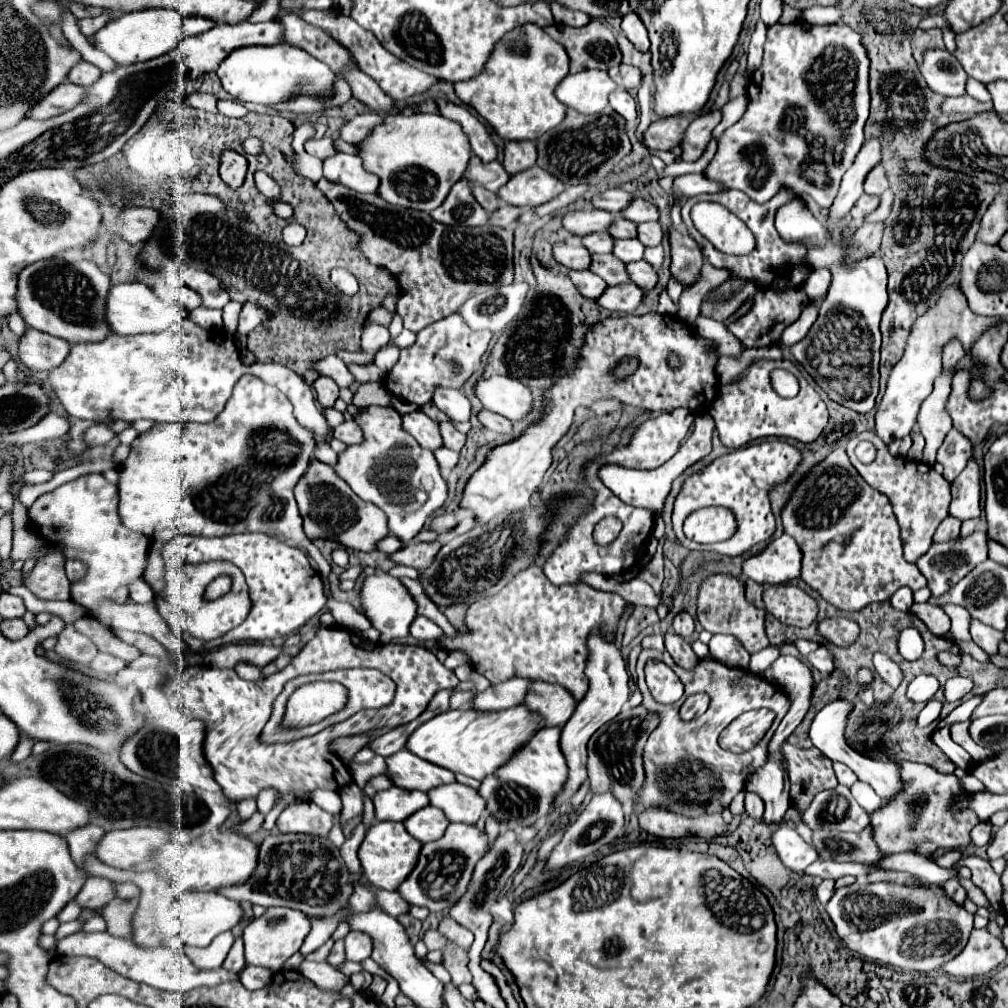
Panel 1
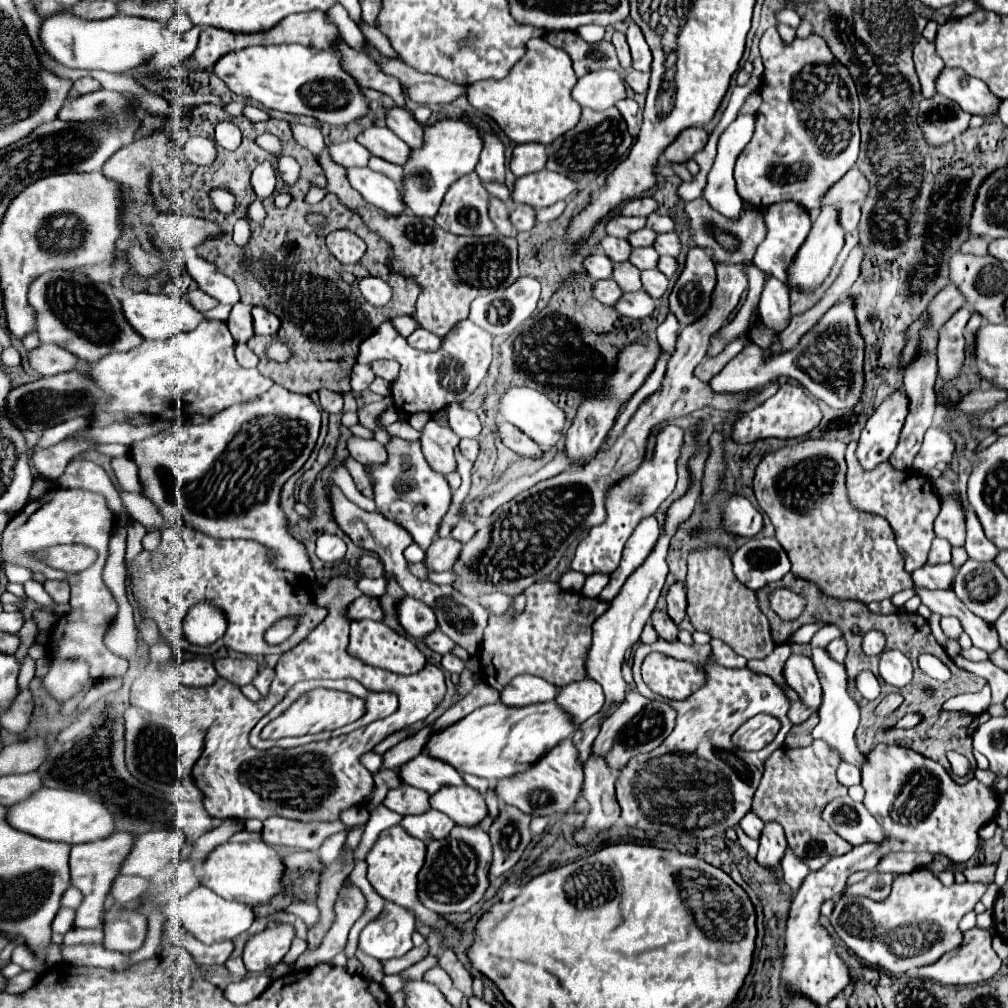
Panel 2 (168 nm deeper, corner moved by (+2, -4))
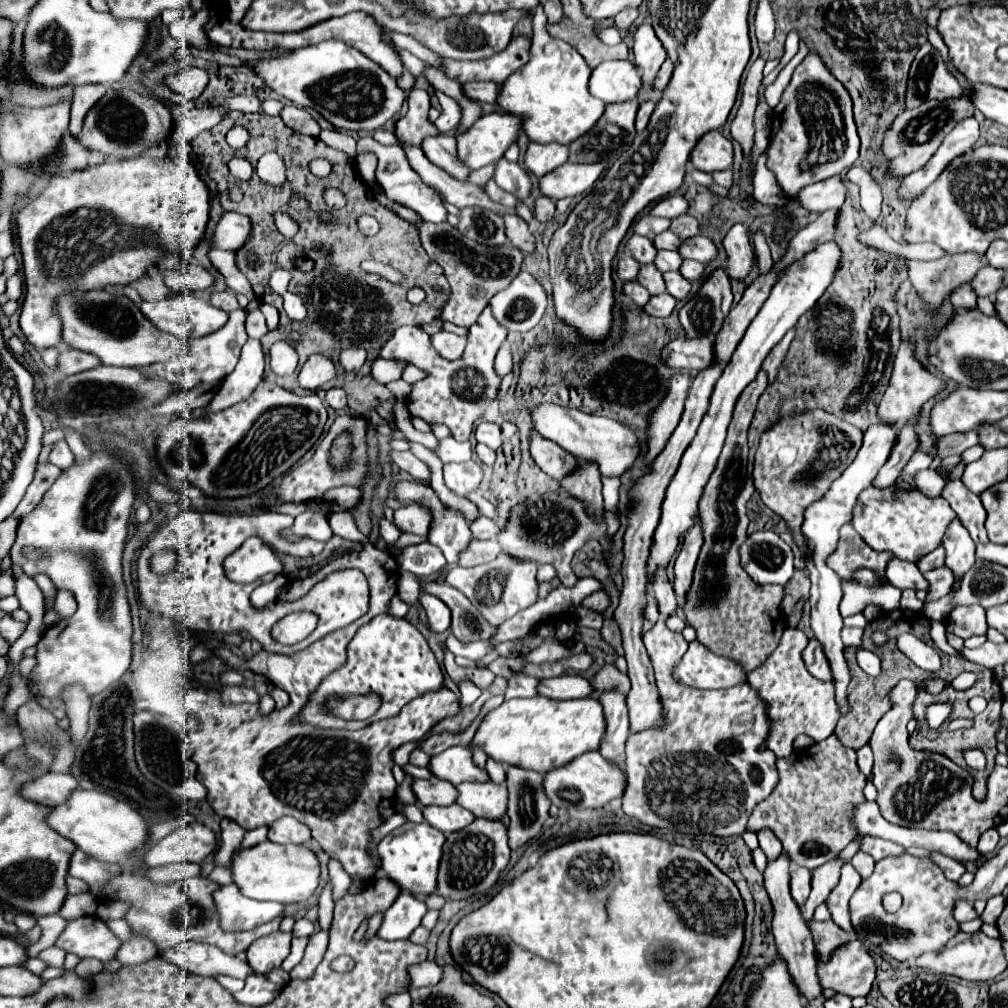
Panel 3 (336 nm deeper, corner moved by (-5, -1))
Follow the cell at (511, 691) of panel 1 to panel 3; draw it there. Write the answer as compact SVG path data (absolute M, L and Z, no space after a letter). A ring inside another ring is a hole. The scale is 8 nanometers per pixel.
M565 674L557 678L543 678L537 684L537 694L555 698L555 700L569 700L569 698L585 698L593 692L589 680L579 674Z

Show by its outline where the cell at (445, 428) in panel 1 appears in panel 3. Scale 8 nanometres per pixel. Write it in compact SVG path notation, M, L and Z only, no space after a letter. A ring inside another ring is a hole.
M477 444L475 446L475 452L477 452L477 458L483 462L483 464L493 464L495 462L495 450L491 450L491 448L487 448L485 444Z

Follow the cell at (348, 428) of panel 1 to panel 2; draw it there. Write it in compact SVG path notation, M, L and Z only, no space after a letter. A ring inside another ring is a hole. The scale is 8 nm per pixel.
M352 437L348 441L348 449L350 449L350 455L366 467L384 465L388 461L388 453L378 441L366 441L360 437Z

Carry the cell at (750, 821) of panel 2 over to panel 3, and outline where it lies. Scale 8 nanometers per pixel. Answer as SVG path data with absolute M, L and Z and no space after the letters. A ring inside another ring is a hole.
M769 828L759 830L759 832L757 832L757 838L759 838L759 846L761 846L761 850L767 854L767 860L769 860L769 862L775 860L775 856L779 856L779 852L783 850L781 844L779 844L779 840L777 840L777 836L775 836Z

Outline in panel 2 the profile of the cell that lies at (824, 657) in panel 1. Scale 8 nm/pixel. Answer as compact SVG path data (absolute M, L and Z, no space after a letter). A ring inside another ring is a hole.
M844 637L834 639L834 641L828 645L828 653L834 655L836 661L844 663L844 657L846 657L846 639L844 639Z

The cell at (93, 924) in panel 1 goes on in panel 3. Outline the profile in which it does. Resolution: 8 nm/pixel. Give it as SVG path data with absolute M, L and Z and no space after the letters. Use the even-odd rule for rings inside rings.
M83 916L67 924L57 944L65 952L77 954L79 958L96 958L108 962L115 958L121 941L97 916Z

